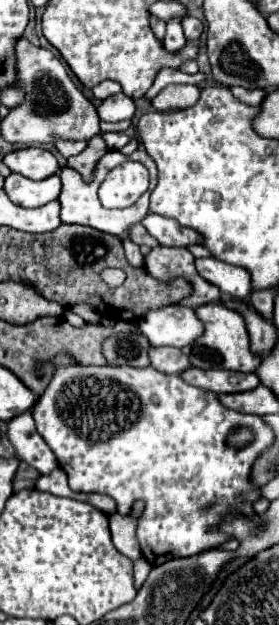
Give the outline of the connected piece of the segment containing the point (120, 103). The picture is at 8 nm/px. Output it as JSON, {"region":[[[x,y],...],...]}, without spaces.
{"region":[[[119,92],[119,94],[103,100],[97,110],[99,110],[101,120],[105,120],[105,122],[121,122],[121,120],[133,118],[135,102],[129,96],[125,96],[123,92]]]}

